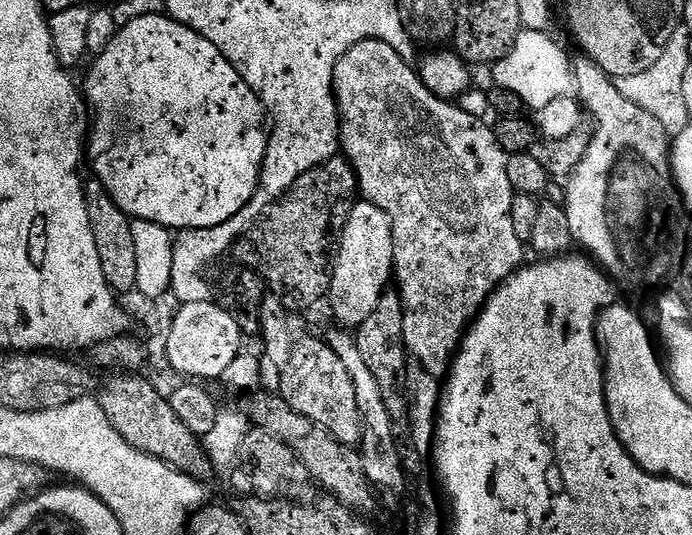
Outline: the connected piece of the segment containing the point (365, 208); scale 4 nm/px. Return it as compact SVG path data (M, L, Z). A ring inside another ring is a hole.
M357 202L350 218L340 232L340 243L334 253L332 285L327 303L332 303L337 325L348 330L359 328L376 309L394 280L394 234L390 218L378 206ZM345 324L345 325L344 325Z

